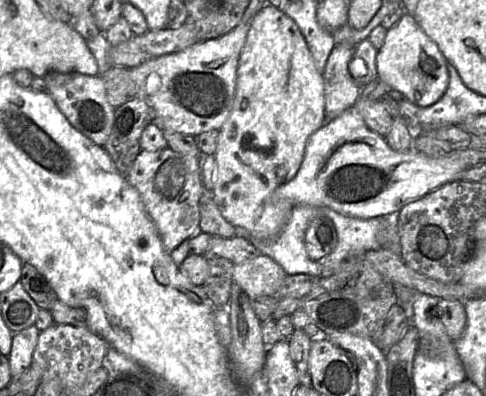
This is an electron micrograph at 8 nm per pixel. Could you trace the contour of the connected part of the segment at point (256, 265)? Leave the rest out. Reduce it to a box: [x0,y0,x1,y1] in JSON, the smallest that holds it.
[233,254,287,301]

